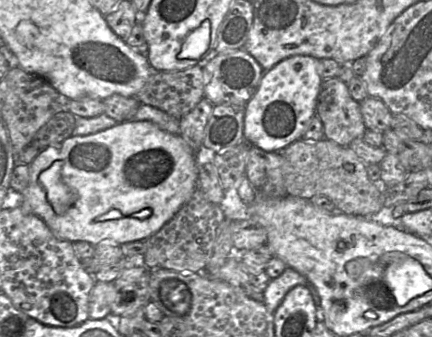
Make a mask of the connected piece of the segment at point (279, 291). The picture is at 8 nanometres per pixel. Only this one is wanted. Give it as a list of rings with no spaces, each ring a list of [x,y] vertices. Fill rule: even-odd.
[[[288,267],[282,275],[272,279],[264,290],[264,304],[267,309],[274,313],[286,294],[298,285],[306,286],[312,294],[315,305],[317,305],[316,308],[321,308],[320,296],[315,286],[305,276]]]

